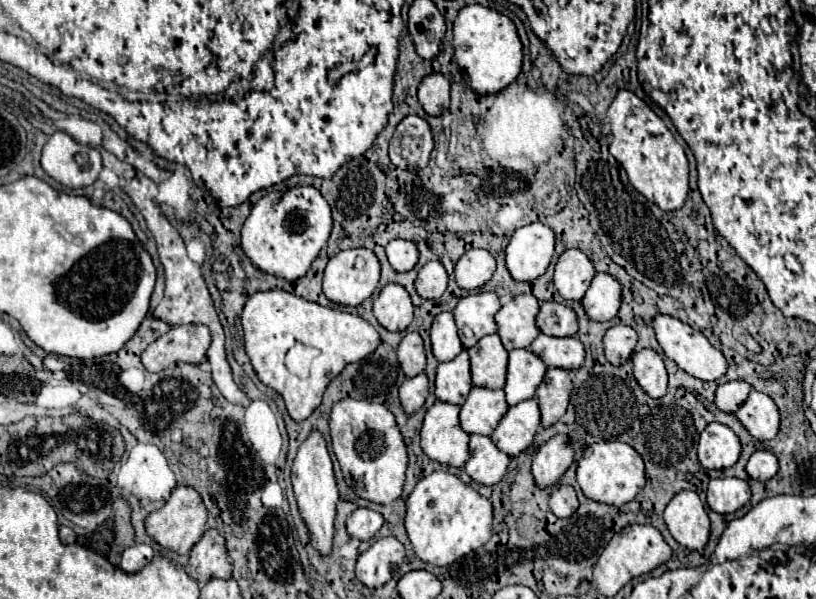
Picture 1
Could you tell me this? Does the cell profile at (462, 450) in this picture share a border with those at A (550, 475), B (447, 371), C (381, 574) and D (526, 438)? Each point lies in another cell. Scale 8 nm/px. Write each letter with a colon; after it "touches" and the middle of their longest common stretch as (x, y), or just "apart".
A: apart
B: touches (449, 402)
C: apart
D: apart

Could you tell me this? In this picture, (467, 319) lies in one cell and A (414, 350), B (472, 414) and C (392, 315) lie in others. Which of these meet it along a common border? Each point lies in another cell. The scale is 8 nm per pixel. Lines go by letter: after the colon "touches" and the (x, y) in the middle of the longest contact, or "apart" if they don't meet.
A: apart
B: apart
C: apart

